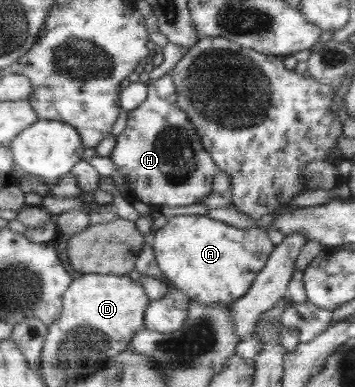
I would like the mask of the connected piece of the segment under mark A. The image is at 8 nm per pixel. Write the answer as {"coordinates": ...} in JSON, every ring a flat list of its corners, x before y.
{"coordinates":[[180,215,170,219,165,227,155,232,152,241,156,263,166,275,168,284,182,291,189,300,206,307,230,307,249,293,274,247,276,244,272,243,264,228,255,225,237,229,198,215]]}

